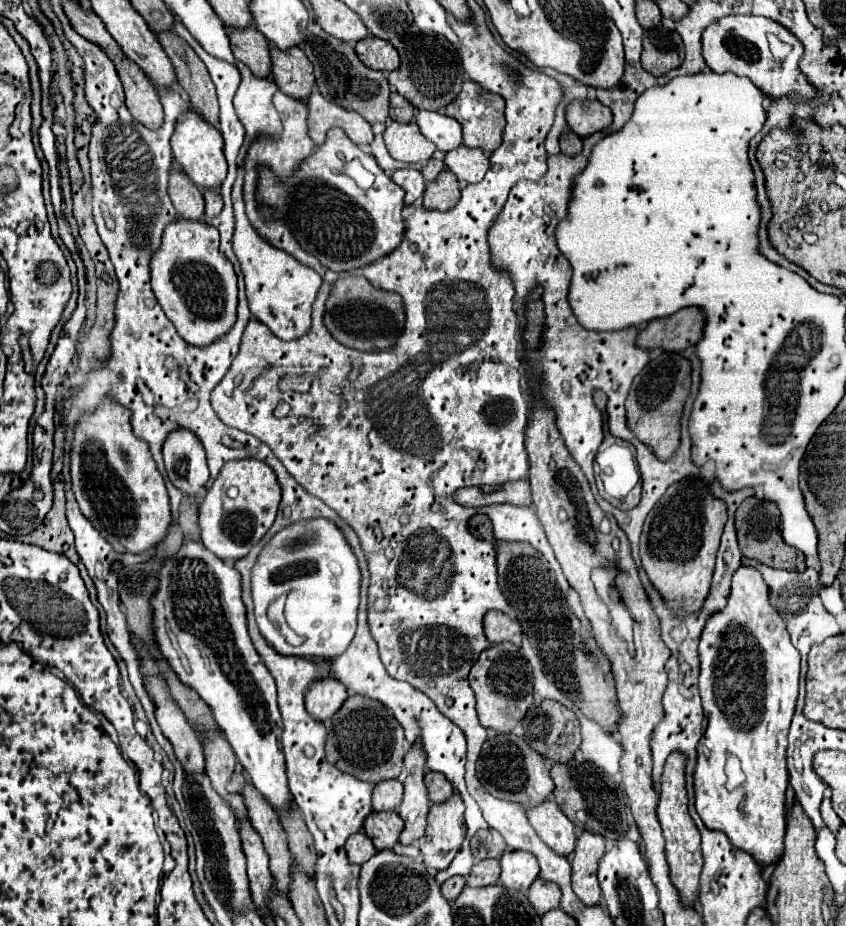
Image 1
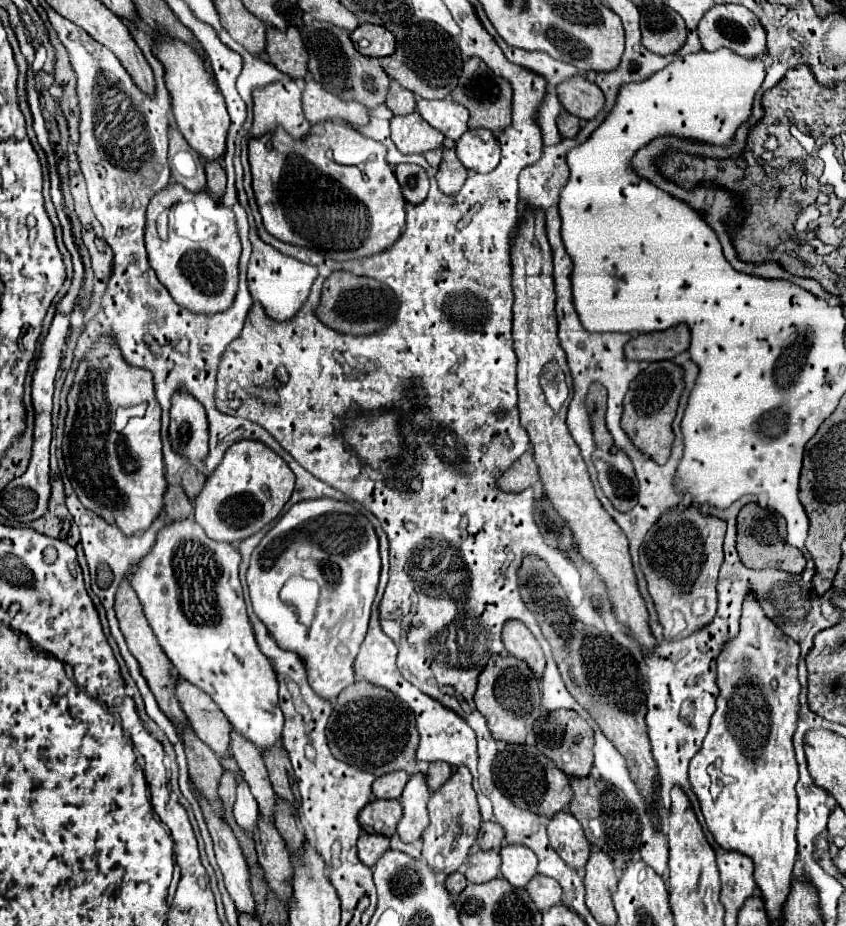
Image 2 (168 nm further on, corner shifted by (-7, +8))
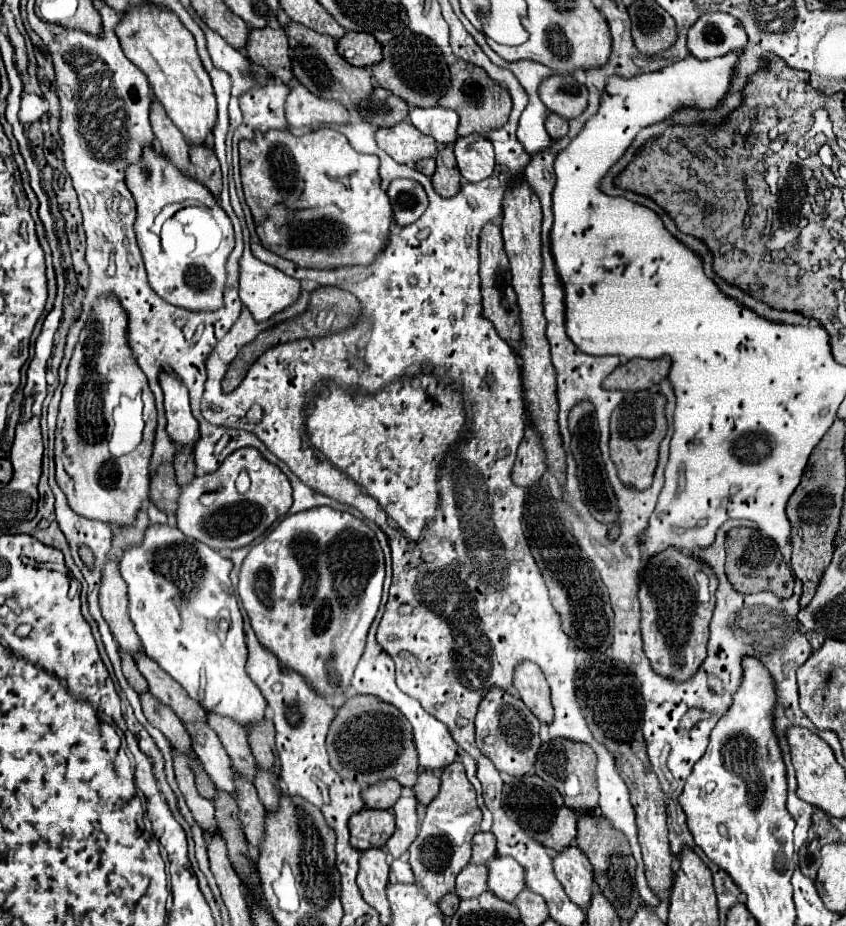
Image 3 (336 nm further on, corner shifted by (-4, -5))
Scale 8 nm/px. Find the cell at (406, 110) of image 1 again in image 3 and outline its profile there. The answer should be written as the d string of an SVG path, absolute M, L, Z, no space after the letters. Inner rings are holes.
M375 86L373 92L369 94L369 98L361 100L355 108L365 122L379 126L379 128L395 126L395 124L407 120L407 114L409 114L409 106L405 100L401 100L399 96L387 92L385 88L379 88L379 86Z

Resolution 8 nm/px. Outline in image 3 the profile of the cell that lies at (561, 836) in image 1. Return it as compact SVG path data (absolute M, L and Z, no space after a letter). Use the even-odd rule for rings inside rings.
M571 846L553 858L555 876L563 884L569 900L581 908L587 908L593 896L593 870L587 856Z

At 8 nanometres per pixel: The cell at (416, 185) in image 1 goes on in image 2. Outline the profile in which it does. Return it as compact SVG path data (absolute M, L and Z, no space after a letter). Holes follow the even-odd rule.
M398 165L396 177L408 203L420 203L428 195L428 173L420 165Z

